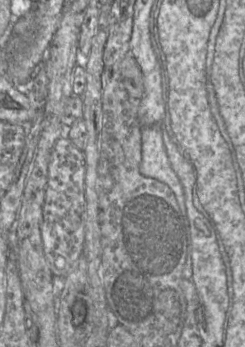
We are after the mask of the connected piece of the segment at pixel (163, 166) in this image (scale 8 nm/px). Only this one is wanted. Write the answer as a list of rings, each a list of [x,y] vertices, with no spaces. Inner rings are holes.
[[[159,126],[142,127],[140,173],[167,184],[185,207],[183,188],[170,165]]]

